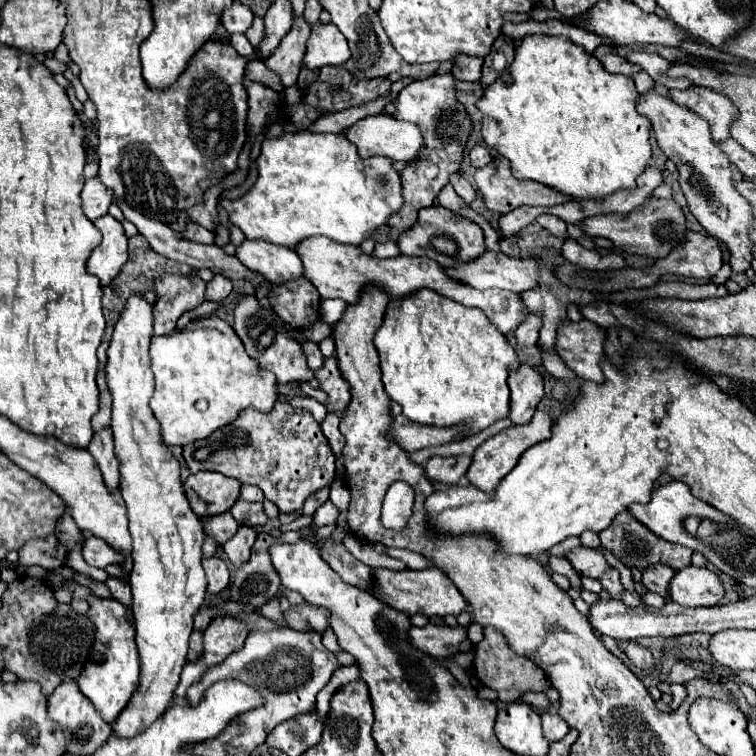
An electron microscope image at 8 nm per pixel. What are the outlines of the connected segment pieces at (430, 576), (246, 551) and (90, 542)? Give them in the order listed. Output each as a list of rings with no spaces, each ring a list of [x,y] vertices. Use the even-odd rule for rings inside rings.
[[[376,568],[376,582],[380,582],[380,600],[406,616],[414,614],[424,614],[428,618],[448,616],[448,614],[458,616],[462,610],[468,608],[466,598],[440,568],[400,570],[400,572],[390,568]]]
[[[242,526],[236,532],[236,536],[232,536],[222,548],[234,566],[242,566],[250,558],[250,548],[254,540],[256,540],[256,530],[252,526]]]
[[[96,536],[84,540],[82,556],[84,556],[84,560],[86,560],[90,566],[96,566],[96,568],[106,568],[106,566],[110,566],[110,564],[122,562],[120,556],[118,556],[104,540],[100,540],[100,538],[96,538]]]

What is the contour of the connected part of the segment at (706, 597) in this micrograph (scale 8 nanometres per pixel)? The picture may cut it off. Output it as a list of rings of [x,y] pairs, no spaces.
[[[686,566],[672,578],[670,600],[684,606],[718,606],[726,596],[722,580],[706,566]]]

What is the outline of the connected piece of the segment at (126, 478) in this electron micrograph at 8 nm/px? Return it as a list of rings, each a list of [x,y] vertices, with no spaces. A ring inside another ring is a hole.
[[[132,292],[128,296],[114,326],[106,362],[106,382],[114,398],[110,426],[116,438],[116,456],[122,462],[120,490],[128,508],[128,528],[134,540],[134,568],[128,580],[132,586],[136,646],[142,662],[140,686],[114,724],[114,732],[128,738],[146,730],[170,706],[180,672],[188,660],[192,620],[206,594],[206,578],[200,564],[204,528],[184,498],[178,460],[170,454],[168,446],[160,442],[160,428],[148,406],[154,392],[154,374],[148,356],[154,338],[152,312],[154,304],[150,304],[144,294]]]

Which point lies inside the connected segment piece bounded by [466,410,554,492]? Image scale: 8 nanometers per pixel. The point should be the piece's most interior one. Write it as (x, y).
(492, 460)

